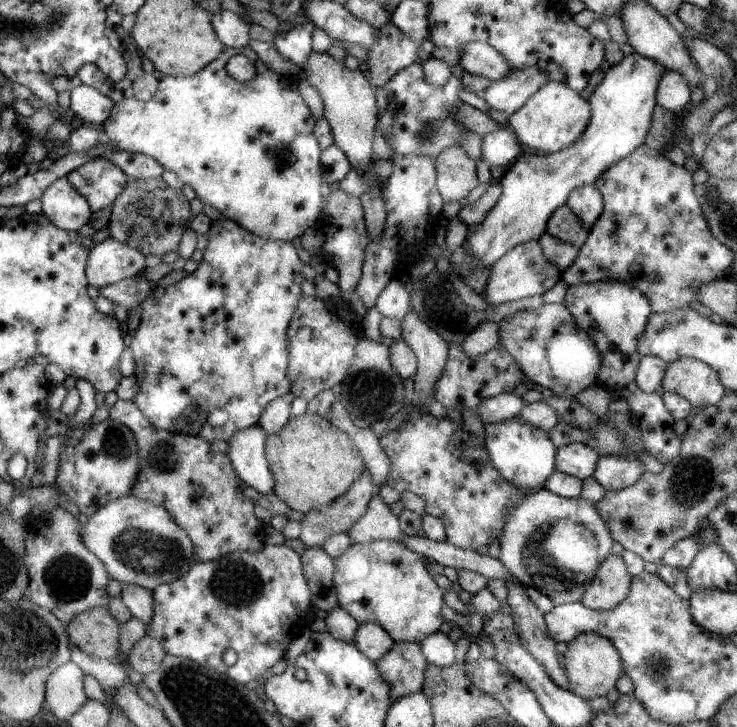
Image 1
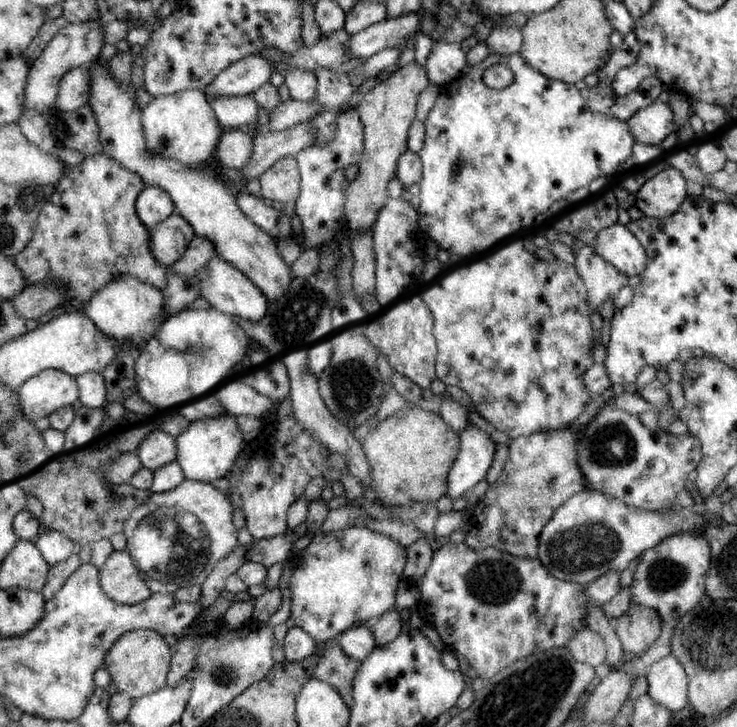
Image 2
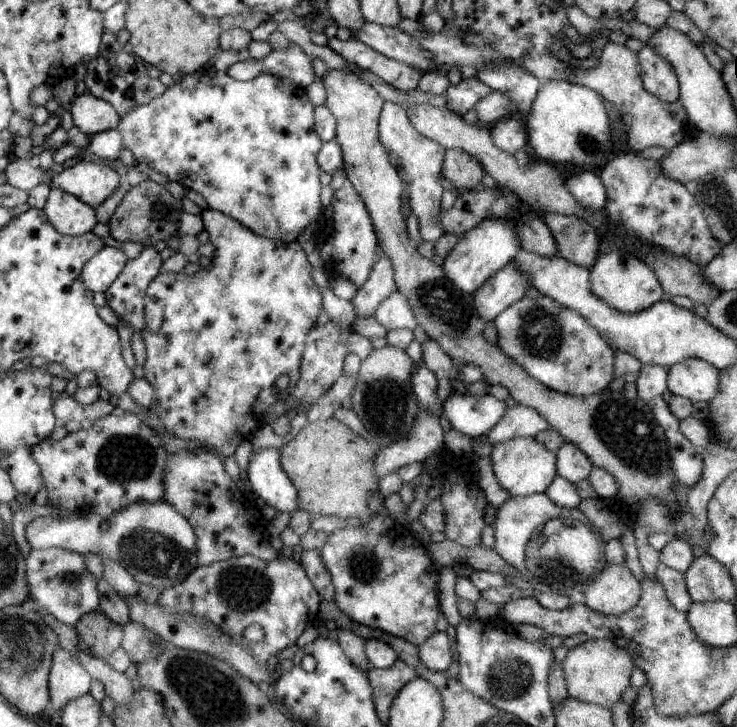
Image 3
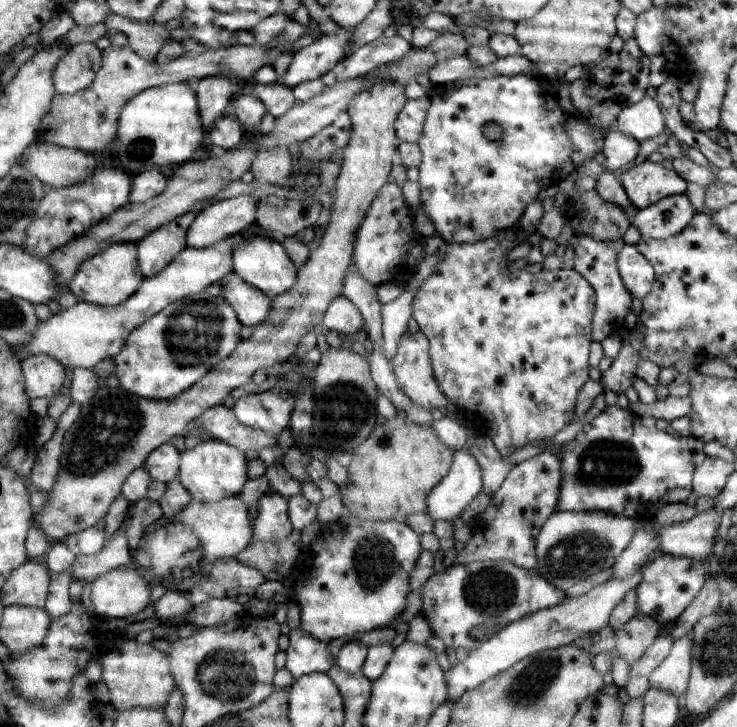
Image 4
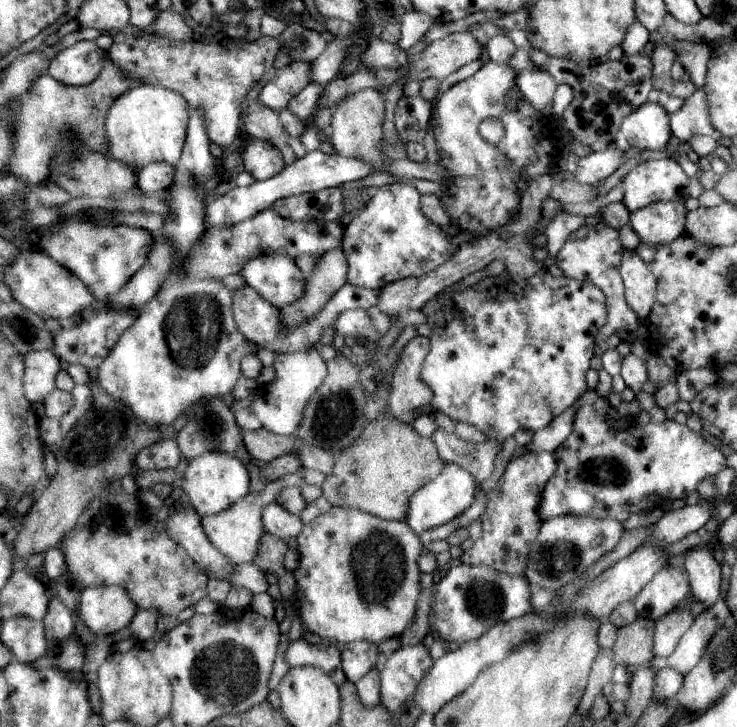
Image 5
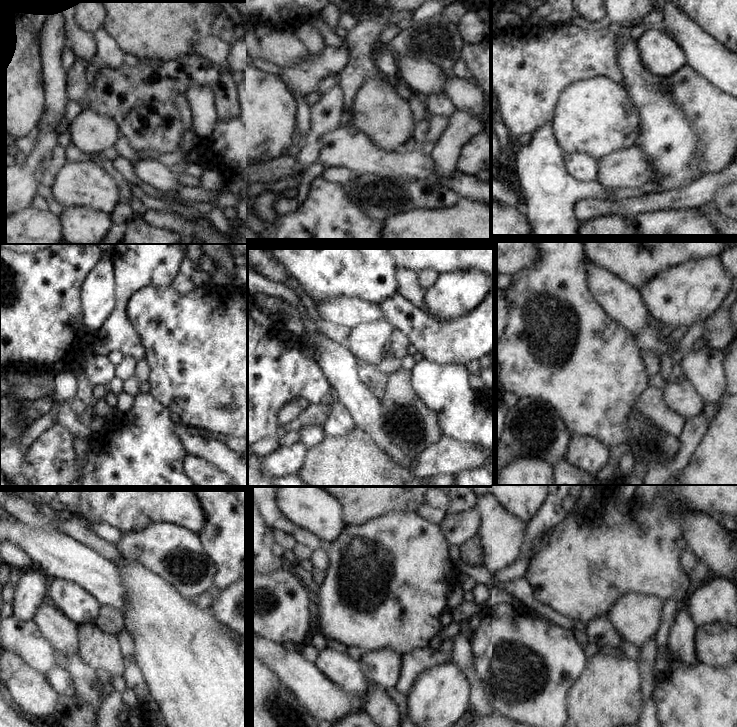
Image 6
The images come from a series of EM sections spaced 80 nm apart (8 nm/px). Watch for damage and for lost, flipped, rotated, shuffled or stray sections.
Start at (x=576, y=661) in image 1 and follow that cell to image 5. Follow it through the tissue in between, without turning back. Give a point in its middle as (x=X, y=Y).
(x=132, y=691)

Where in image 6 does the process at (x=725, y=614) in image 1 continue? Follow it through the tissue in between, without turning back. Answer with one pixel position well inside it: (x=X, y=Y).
(x=718, y=645)

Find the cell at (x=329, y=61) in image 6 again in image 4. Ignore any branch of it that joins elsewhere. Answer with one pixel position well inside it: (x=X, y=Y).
(x=383, y=51)

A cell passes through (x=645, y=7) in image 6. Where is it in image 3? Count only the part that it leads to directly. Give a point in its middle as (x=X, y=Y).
(x=650, y=10)

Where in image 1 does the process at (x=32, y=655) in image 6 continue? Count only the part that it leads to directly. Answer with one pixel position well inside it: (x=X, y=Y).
(x=65, y=695)

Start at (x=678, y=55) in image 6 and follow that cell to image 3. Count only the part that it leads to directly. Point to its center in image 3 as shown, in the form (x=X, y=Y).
(x=659, y=77)

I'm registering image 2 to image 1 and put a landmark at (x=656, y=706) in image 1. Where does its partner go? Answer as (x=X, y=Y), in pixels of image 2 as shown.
(x=78, y=701)

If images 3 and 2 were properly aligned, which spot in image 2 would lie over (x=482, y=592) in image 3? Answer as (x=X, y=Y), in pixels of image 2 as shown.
(x=250, y=583)

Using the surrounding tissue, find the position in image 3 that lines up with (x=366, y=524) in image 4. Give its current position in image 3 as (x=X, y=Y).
(x=370, y=524)

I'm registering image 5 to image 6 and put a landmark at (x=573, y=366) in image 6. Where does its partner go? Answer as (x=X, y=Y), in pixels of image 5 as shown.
(x=170, y=367)

